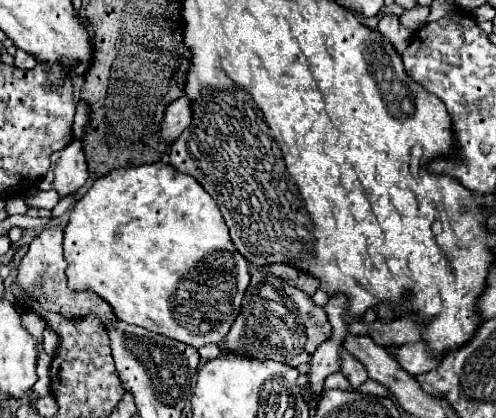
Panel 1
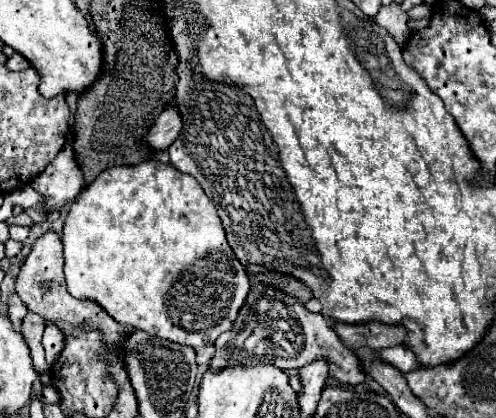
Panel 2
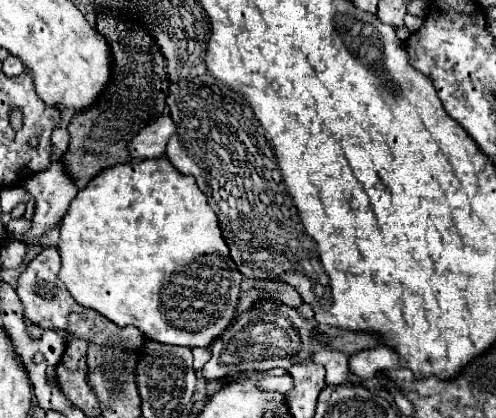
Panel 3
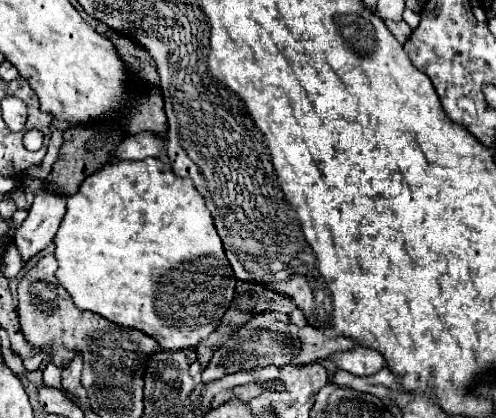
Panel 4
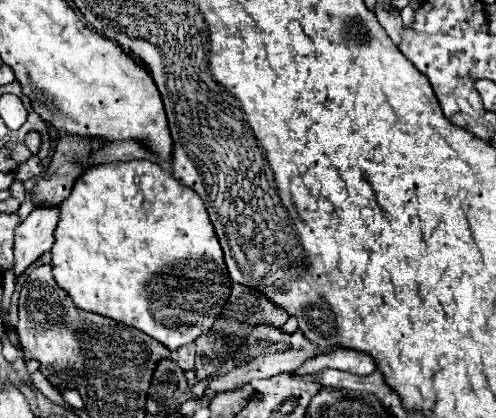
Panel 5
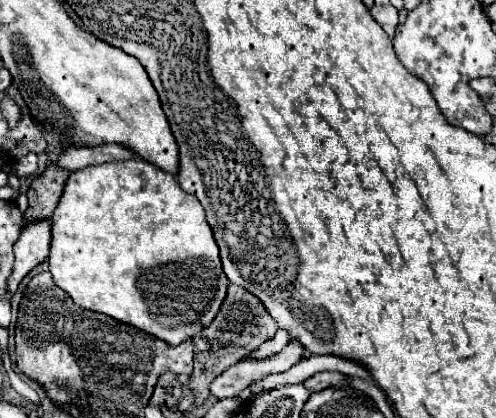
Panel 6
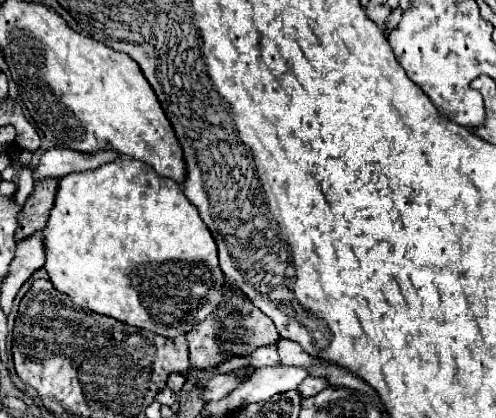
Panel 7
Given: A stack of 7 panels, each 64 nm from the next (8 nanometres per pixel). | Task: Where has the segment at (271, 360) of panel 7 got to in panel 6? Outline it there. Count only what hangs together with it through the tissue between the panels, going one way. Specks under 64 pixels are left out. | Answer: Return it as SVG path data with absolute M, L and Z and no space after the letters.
M278 330L272 340L264 342L264 344L258 346L256 350L252 350L252 352L248 354L248 358L250 358L250 360L266 360L266 358L270 358L270 356L282 352L282 348L288 344L288 340L290 340L290 336L288 336L286 332L280 332L280 330Z

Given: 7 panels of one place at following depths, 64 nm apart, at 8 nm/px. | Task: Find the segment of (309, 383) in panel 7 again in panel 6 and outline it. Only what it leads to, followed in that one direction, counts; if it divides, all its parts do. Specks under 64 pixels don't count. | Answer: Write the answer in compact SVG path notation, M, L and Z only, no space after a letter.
M318 372L316 376L308 378L304 382L304 386L310 390L310 392L320 392L328 386L346 386L346 376L340 374L340 372Z

